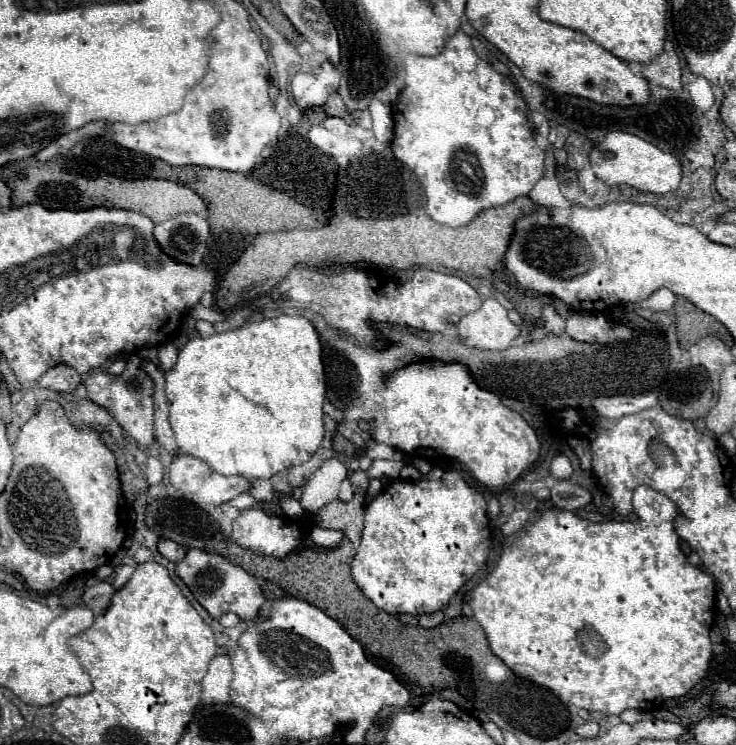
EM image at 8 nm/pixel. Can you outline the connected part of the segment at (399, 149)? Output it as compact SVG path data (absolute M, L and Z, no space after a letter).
M459 29L447 41L443 53L435 57L407 55L403 59L403 67L405 89L401 91L395 105L397 111L393 115L393 153L407 165L407 171L401 173L411 175L411 179L417 177L425 187L425 211L431 219L449 227L463 227L469 225L481 211L507 205L513 199L527 195L535 187L543 175L545 153L535 143L527 121L527 105L511 79L499 75L490 63L475 53L469 35Z

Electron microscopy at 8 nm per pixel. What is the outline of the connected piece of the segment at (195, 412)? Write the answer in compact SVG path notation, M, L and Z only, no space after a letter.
M281 315L275 319L263 319L257 323L247 323L243 327L237 327L233 331L225 331L225 333L215 333L211 337L197 337L197 339L189 339L177 357L177 363L169 369L163 371L165 377L165 393L167 393L167 403L169 403L169 421L171 421L171 429L175 433L175 441L179 445L179 449L187 455L199 457L201 461L205 461L215 473L221 475L241 475L247 479L271 479L275 473L296 467L307 465L309 459L315 457L321 446L324 429L324 411L323 406L327 400L325 373L323 373L323 361L321 361L321 343L317 337L315 327L305 319L305 317L295 317L295 315Z

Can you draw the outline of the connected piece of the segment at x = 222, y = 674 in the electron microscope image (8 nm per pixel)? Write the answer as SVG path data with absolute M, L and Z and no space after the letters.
M227 653L215 655L209 663L207 675L201 681L201 703L223 705L229 703L229 685L233 679L231 659Z

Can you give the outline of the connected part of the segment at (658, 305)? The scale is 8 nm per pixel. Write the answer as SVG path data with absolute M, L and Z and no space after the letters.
M657 289L649 299L637 303L637 307L647 307L655 311L671 311L675 303L675 293L669 289Z

